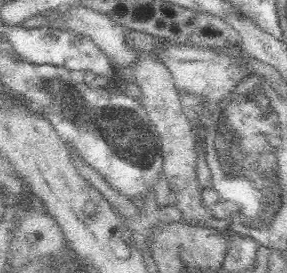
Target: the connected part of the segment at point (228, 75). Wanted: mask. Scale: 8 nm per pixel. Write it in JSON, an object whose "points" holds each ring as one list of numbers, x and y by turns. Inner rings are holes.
{"points":[[168,42,167,44,159,45,157,53,151,53,158,57,158,59,169,68,171,77,173,77,173,85,177,88,179,95,181,92,189,92,201,96,207,105,215,108,223,98,235,89,235,86,247,76,249,73,246,70,247,61,243,57,230,57,224,53,214,53,211,49,202,49,199,47,191,47,190,45,177,44,175,42],[160,47,162,50,160,51]]}

